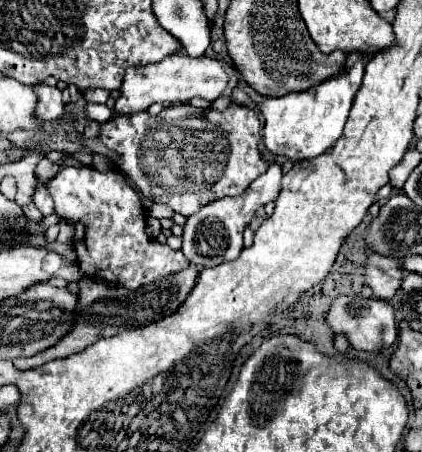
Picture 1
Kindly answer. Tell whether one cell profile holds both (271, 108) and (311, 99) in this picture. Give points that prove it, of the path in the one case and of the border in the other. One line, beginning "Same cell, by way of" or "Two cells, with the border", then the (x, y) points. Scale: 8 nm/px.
Same cell, by way of (289, 103)

